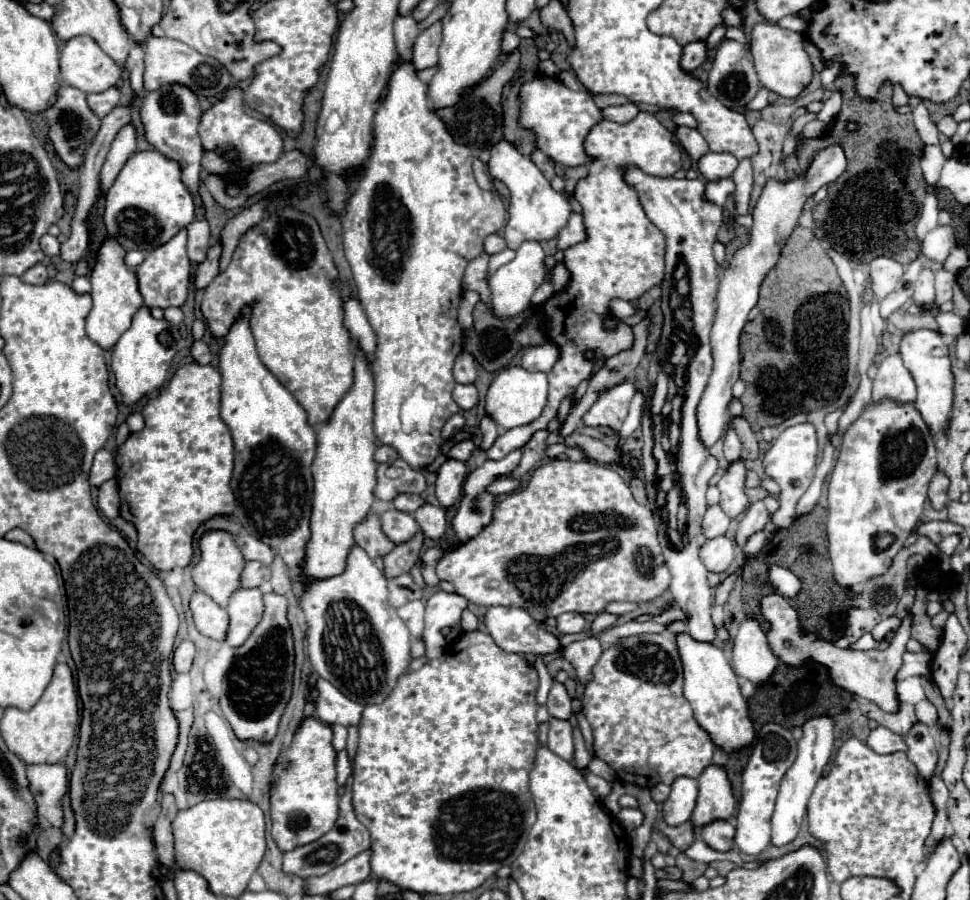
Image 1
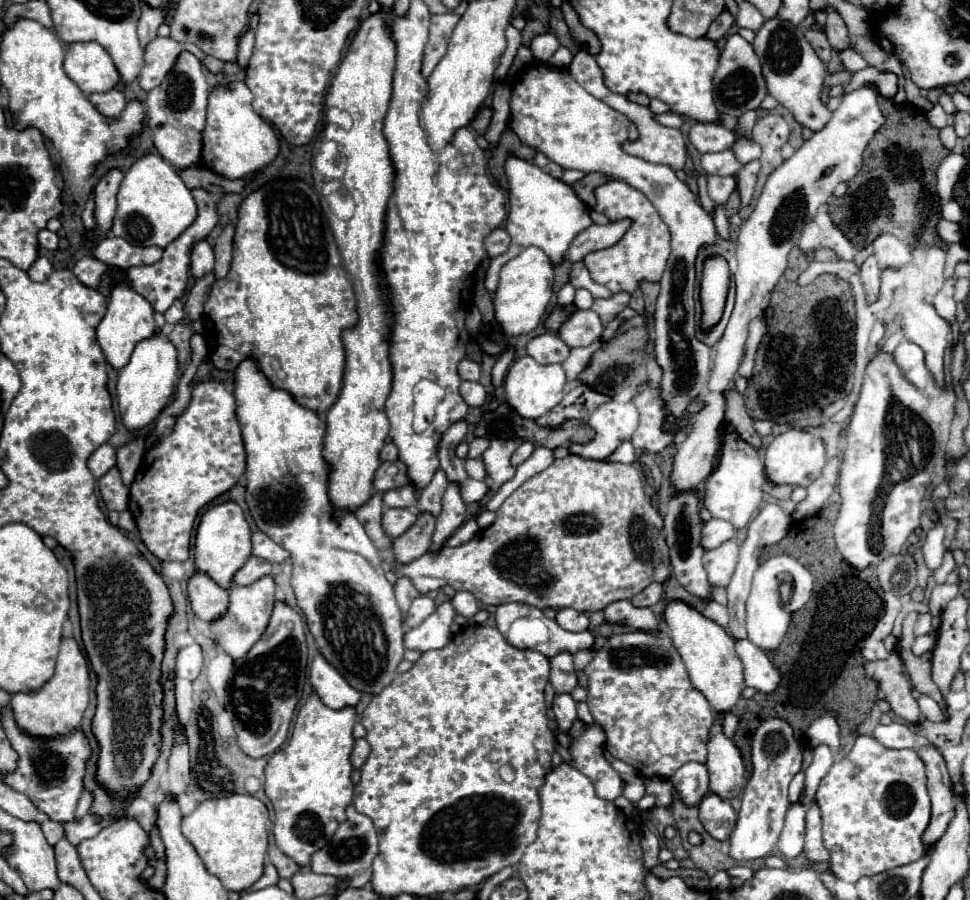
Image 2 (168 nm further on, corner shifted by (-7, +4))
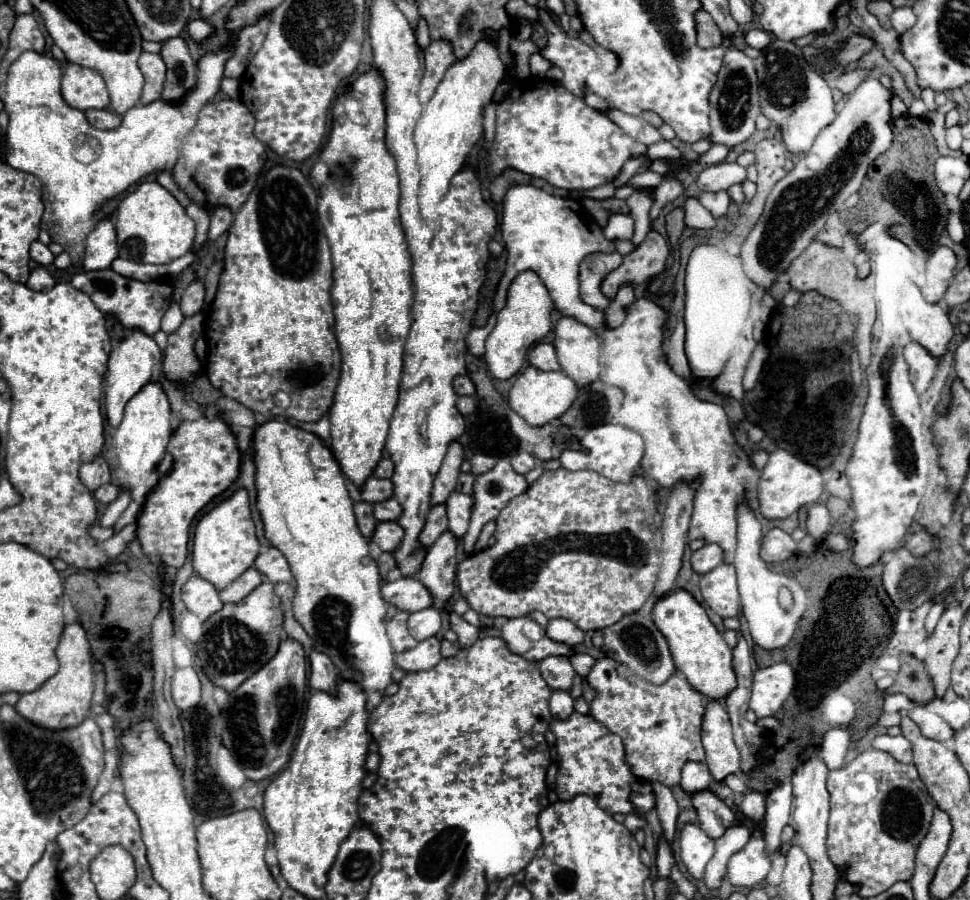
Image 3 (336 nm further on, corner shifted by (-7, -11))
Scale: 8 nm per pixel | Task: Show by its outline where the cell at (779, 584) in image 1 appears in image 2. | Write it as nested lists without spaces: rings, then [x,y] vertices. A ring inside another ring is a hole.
[[[777,555],[777,557],[767,559],[765,563],[761,563],[759,569],[755,571],[753,589],[751,589],[751,595],[747,599],[747,639],[751,643],[759,645],[765,653],[773,655],[787,633],[787,627],[791,623],[791,615],[809,601],[811,593],[813,593],[813,575],[793,557]],[[781,573],[787,573],[793,579],[793,595],[791,595],[791,601],[787,603],[787,607],[783,607],[783,603],[779,599],[779,585],[781,585],[779,575]]]

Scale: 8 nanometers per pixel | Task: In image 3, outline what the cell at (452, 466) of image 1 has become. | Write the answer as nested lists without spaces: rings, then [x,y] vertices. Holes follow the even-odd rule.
[[[443,532],[439,540],[429,548],[427,560],[419,572],[419,582],[431,592],[433,606],[445,610],[447,602],[455,594],[455,570],[457,570],[457,540],[451,532]]]

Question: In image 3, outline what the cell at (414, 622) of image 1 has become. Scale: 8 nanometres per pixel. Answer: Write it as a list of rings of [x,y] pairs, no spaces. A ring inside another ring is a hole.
[[[425,608],[409,616],[409,632],[415,640],[427,640],[441,630],[441,612],[437,608]]]

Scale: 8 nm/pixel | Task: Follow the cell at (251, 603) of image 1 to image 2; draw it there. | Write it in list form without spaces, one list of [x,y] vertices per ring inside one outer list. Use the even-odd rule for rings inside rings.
[[[261,577],[259,581],[251,583],[251,585],[233,585],[233,589],[229,591],[229,609],[227,613],[211,623],[213,633],[217,635],[219,645],[233,657],[239,659],[243,655],[247,655],[247,651],[251,649],[251,645],[263,635],[269,617],[271,617],[271,609],[275,603],[275,583],[271,577]]]

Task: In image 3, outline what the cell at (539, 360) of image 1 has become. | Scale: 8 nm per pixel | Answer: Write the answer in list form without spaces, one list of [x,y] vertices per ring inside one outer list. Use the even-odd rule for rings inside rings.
[[[539,342],[529,352],[529,362],[539,370],[559,370],[559,362],[555,360],[555,348],[549,342]]]

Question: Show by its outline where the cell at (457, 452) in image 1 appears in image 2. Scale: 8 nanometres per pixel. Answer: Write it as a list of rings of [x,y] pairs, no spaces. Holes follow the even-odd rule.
[[[473,439],[469,443],[469,455],[467,457],[481,457],[487,447],[489,447],[489,439]]]

